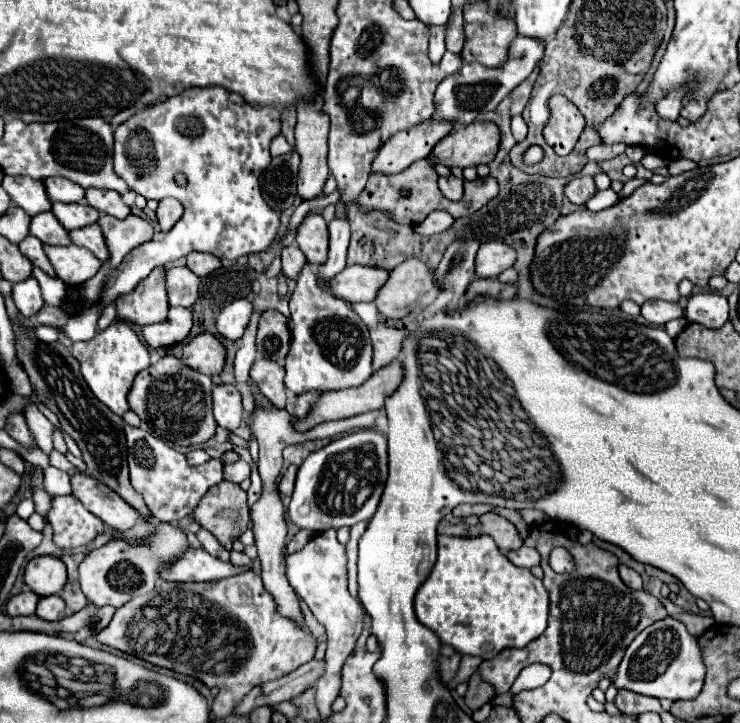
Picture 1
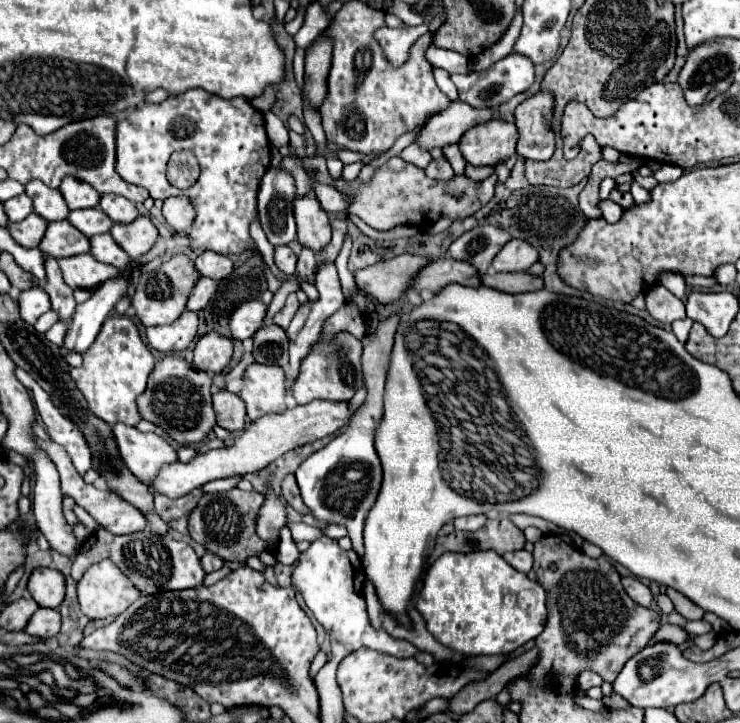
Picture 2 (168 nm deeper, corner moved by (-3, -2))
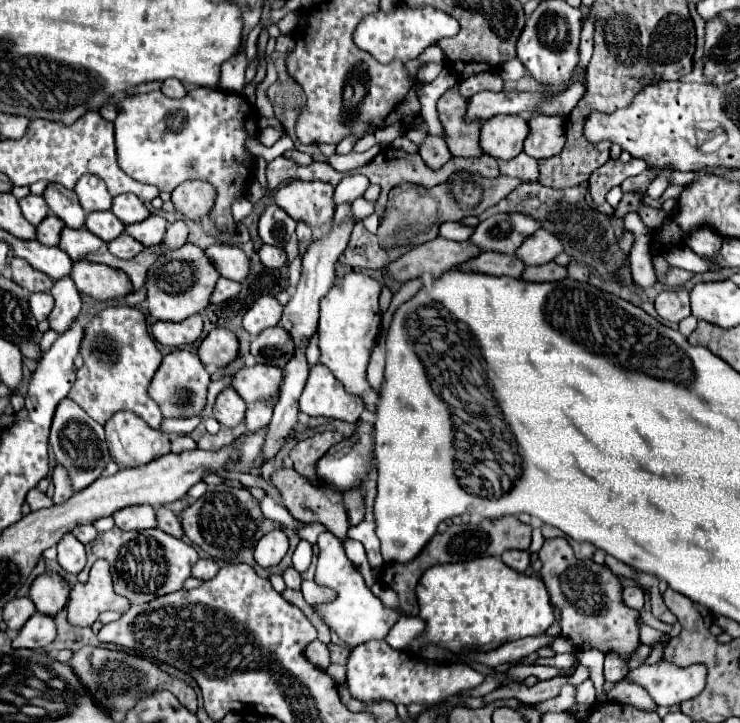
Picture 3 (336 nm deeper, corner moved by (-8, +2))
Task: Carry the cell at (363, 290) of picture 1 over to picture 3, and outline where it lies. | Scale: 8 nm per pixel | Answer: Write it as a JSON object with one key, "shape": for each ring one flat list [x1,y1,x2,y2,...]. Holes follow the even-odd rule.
{"shape":[[438,236,426,244,414,246,398,260,386,264,384,274,388,274,392,280,400,284,412,278,422,278,424,274,440,278,444,272,474,258,476,254,480,254,480,250,474,250,470,242,454,242]]}

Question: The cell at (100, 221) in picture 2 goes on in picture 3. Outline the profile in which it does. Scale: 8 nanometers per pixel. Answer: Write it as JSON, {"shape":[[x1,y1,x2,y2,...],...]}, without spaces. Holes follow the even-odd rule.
{"shape":[[106,210,106,212,90,212,90,214,86,216,84,226,86,226,92,234,100,236,104,242,114,240,118,234,124,232,124,224,112,214,112,210]]}

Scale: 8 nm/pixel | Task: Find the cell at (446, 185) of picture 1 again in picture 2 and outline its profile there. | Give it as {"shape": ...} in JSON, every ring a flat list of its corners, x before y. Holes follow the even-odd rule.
{"shape":[[437,158,437,160,431,160,429,166,425,168,425,174,433,180,451,180,455,176,453,168,449,166,449,162,445,158]]}

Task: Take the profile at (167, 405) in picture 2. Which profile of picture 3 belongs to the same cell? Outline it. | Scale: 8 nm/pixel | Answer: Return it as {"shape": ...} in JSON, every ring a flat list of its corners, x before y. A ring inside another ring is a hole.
{"shape":[[174,350,164,356,148,388,148,394,160,406,164,418,190,418,204,412,208,384,210,384,210,374,204,370,200,358,188,350]]}

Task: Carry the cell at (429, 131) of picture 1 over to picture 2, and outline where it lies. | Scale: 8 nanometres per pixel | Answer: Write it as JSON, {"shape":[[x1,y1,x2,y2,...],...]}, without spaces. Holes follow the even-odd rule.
{"shape":[[453,102,441,114,429,118,415,142,425,150,435,146,443,148,447,144,457,144,469,128,491,120,493,114,495,110,477,110,465,102]]}

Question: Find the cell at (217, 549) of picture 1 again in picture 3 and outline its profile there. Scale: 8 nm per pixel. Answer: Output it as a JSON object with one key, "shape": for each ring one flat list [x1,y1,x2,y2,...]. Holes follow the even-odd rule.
{"shape":[[202,558,194,564,194,570,192,570,192,576,196,578,202,578,202,580,212,580,216,574,218,574,220,566,212,560,212,558]]}

